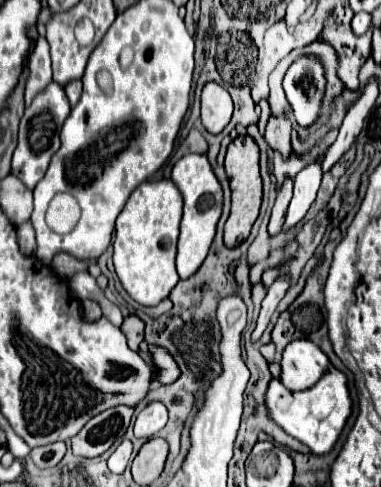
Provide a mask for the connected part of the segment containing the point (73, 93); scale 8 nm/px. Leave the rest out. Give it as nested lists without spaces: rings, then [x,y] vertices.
[[[72,81],[72,83],[68,83],[68,85],[64,87],[64,91],[66,91],[68,99],[70,99],[70,105],[74,107],[74,105],[78,103],[80,95],[82,95],[82,81]]]

